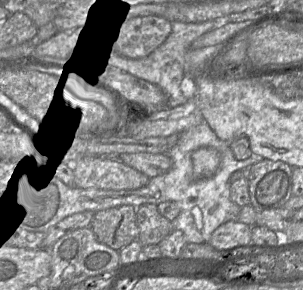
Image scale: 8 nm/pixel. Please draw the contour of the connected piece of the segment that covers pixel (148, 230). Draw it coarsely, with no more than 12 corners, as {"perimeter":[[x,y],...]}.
{"perimeter":[[156,204],[136,207],[142,246],[158,244],[174,230]]}

